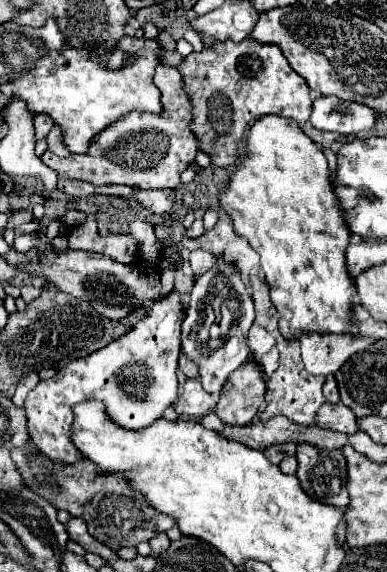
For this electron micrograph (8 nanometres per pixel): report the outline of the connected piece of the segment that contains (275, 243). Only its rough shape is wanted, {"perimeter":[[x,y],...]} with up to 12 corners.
{"perimeter":[[261,116],[221,208],[279,332],[355,334],[327,158]]}

